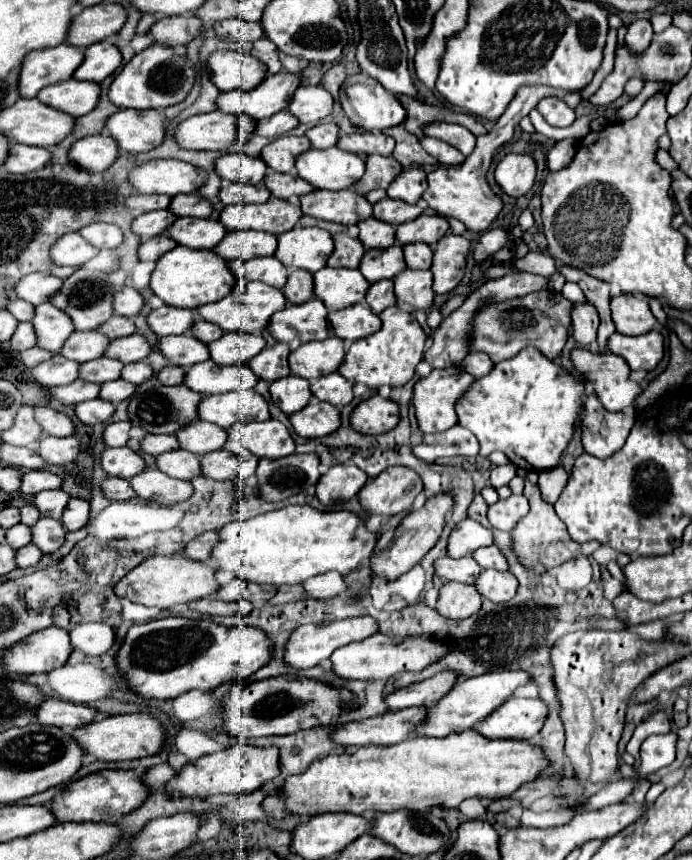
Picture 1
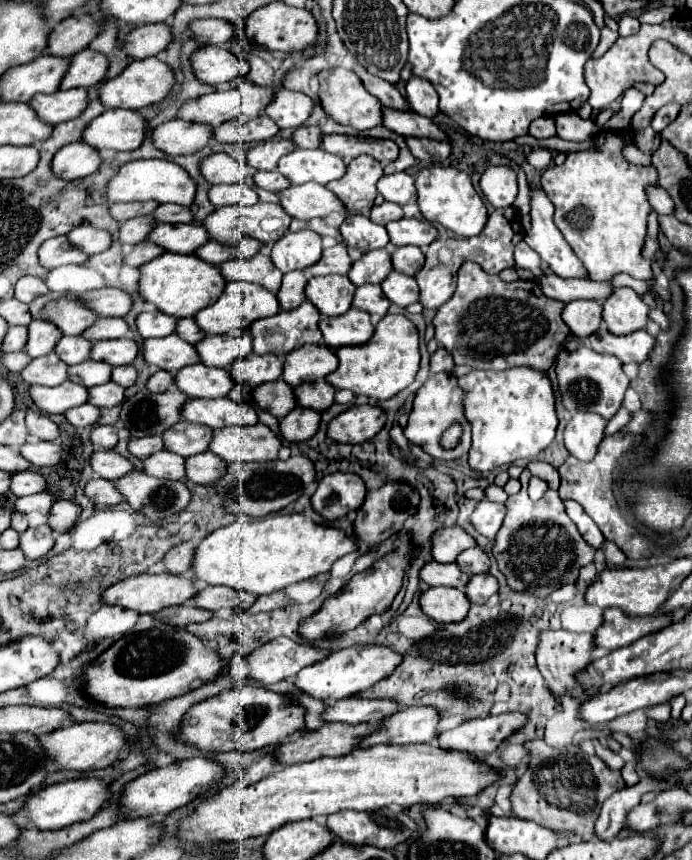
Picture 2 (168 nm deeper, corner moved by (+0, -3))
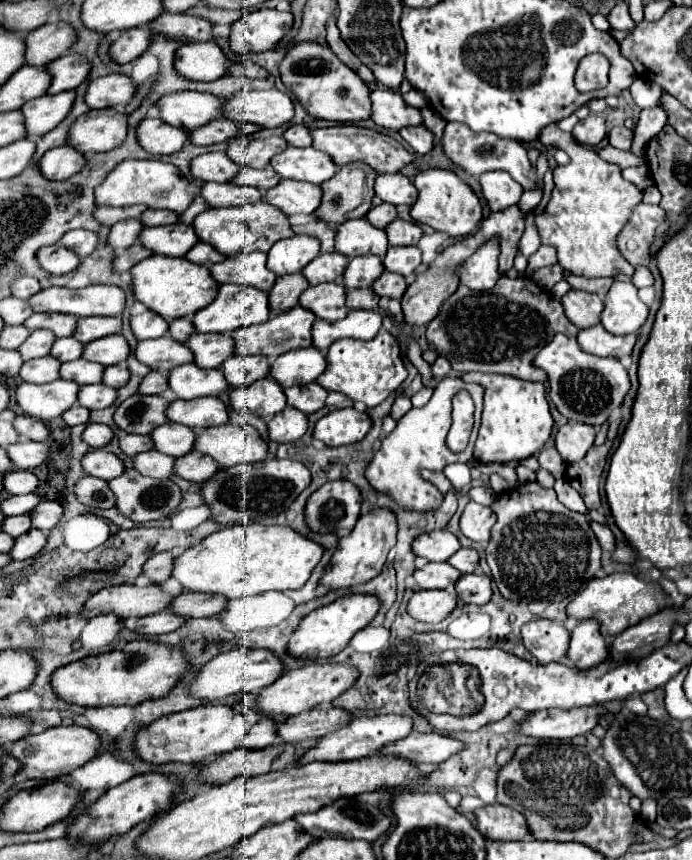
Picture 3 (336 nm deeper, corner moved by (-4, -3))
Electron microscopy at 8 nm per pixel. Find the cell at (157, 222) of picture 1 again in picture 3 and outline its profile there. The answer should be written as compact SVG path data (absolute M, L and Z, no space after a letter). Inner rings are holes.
M122 220L110 228L108 242L114 250L126 250L132 244L138 242L138 236L142 232L142 222L140 220Z

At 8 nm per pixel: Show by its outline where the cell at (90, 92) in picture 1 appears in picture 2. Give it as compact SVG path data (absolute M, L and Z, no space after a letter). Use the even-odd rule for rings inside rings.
M84 88L58 90L54 94L36 94L28 104L38 114L38 118L50 126L78 118L82 108L86 108L88 92Z

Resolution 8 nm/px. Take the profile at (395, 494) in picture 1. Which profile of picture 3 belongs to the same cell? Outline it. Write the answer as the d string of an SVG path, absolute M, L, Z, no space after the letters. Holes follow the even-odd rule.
M372 508L366 514L362 514L358 518L354 530L346 538L340 538L338 548L332 556L332 562L322 576L322 584L326 588L344 588L344 586L364 584L364 582L372 580L374 576L378 576L384 568L390 548L396 544L396 532L398 532L398 522L396 522L396 514L392 510Z

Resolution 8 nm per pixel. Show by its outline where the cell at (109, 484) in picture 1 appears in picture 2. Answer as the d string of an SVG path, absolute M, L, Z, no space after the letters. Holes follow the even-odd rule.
M92 478L86 488L84 494L94 502L94 506L98 508L110 508L122 502L122 494L114 488L112 482L104 480L104 478Z

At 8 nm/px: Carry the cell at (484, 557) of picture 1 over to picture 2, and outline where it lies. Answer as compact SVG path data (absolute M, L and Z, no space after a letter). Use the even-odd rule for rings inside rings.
M472 546L472 548L466 548L464 552L458 554L456 566L458 566L462 572L466 572L468 576L472 576L472 574L488 572L490 560L488 560L488 556L482 552L482 548Z

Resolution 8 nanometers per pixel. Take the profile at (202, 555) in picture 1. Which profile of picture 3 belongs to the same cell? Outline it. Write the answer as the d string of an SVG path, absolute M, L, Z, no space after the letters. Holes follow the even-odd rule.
M162 552L154 554L144 564L144 574L148 574L148 578L156 584L164 584L172 576L172 568L174 568L174 556L170 552Z

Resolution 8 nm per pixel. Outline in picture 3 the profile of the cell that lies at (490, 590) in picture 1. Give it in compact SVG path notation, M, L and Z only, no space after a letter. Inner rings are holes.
M480 572L464 574L456 582L456 594L466 604L484 606L492 598L492 578L486 574L480 574Z

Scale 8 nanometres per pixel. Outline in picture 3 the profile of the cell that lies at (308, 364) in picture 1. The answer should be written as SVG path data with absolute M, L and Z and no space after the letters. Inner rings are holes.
M296 348L294 352L286 352L286 356L278 356L272 362L270 376L282 386L290 388L296 384L316 382L318 376L326 370L328 360L318 348Z

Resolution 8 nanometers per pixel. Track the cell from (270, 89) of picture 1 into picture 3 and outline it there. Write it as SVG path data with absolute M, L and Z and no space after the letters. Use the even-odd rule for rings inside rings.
M174 92L166 94L158 102L160 118L176 128L186 128L188 132L224 118L222 112L224 98L208 92Z

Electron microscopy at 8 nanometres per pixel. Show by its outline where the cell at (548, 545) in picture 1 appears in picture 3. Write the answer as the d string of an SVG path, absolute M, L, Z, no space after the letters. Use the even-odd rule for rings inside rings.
M536 482L520 484L498 496L498 500L490 508L494 510L498 520L492 526L492 538L486 548L486 562L504 598L514 602L520 602L524 598L560 602L578 594L600 570L602 548L590 528L588 518L578 512L570 512L566 506L562 506L552 488L544 490Z

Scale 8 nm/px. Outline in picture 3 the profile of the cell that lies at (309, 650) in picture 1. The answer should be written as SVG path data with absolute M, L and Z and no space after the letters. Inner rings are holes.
M236 648L232 652L218 654L214 660L210 660L194 678L190 684L190 694L202 700L218 700L230 694L246 694L246 692L258 692L266 688L266 684L272 684L286 672L286 664L280 656L276 656L272 650L266 648Z

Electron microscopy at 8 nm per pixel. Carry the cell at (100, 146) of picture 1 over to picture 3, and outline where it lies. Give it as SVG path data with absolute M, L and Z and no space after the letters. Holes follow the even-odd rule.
M66 144L48 150L38 162L38 168L48 180L68 180L74 172L82 170L82 164L86 164L86 156Z

